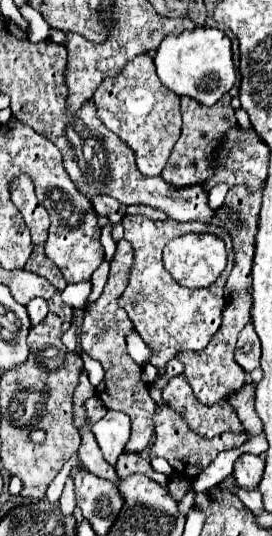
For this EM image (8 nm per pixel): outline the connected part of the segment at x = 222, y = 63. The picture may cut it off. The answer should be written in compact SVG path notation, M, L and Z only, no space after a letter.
M194 28L178 36L168 36L156 50L156 74L160 82L178 96L190 96L204 106L214 106L222 94L230 92L236 80L232 62L232 42L218 28Z

